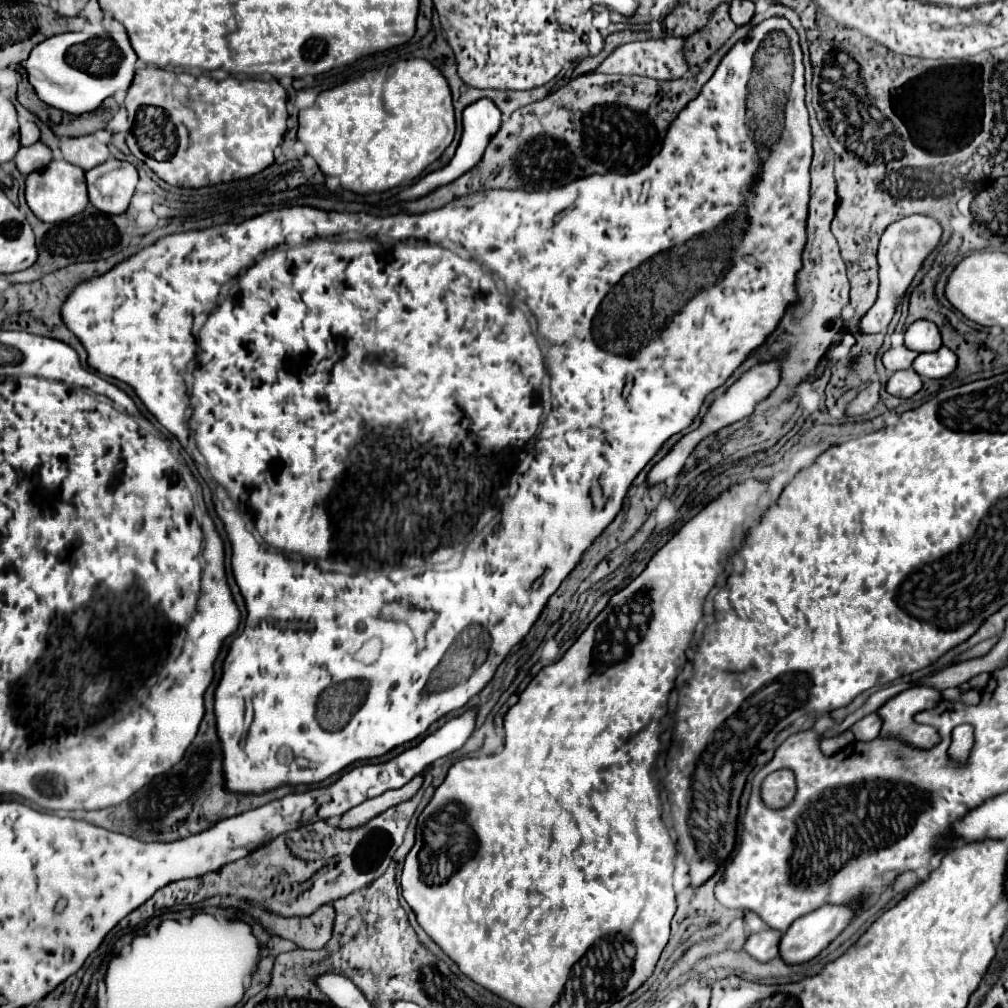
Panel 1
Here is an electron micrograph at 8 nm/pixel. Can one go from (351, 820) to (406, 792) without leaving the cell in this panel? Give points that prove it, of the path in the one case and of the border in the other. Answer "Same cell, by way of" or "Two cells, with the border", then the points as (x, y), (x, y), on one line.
Same cell, by way of (379, 804)

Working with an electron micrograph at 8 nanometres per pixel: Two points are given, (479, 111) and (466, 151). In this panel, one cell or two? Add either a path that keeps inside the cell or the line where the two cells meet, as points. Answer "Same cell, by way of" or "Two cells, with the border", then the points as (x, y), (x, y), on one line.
Same cell, by way of (476, 131)

